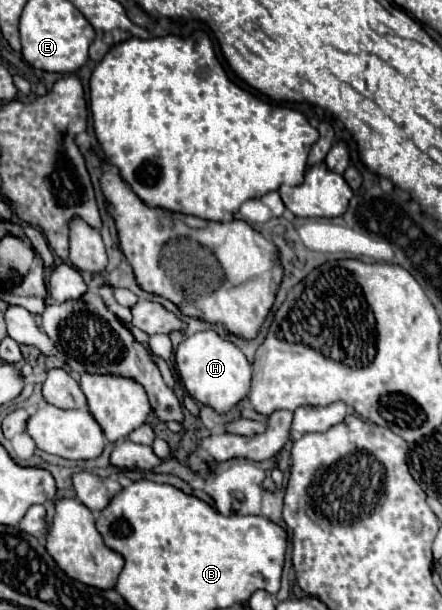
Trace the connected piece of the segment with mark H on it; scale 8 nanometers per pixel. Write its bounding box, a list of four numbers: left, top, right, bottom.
[175,329,251,411]

